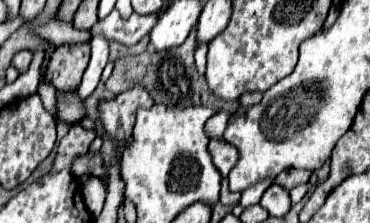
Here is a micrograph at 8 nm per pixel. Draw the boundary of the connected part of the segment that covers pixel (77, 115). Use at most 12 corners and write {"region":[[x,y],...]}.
{"region":[[57,95],[59,121],[79,123],[85,117],[83,103]]}

